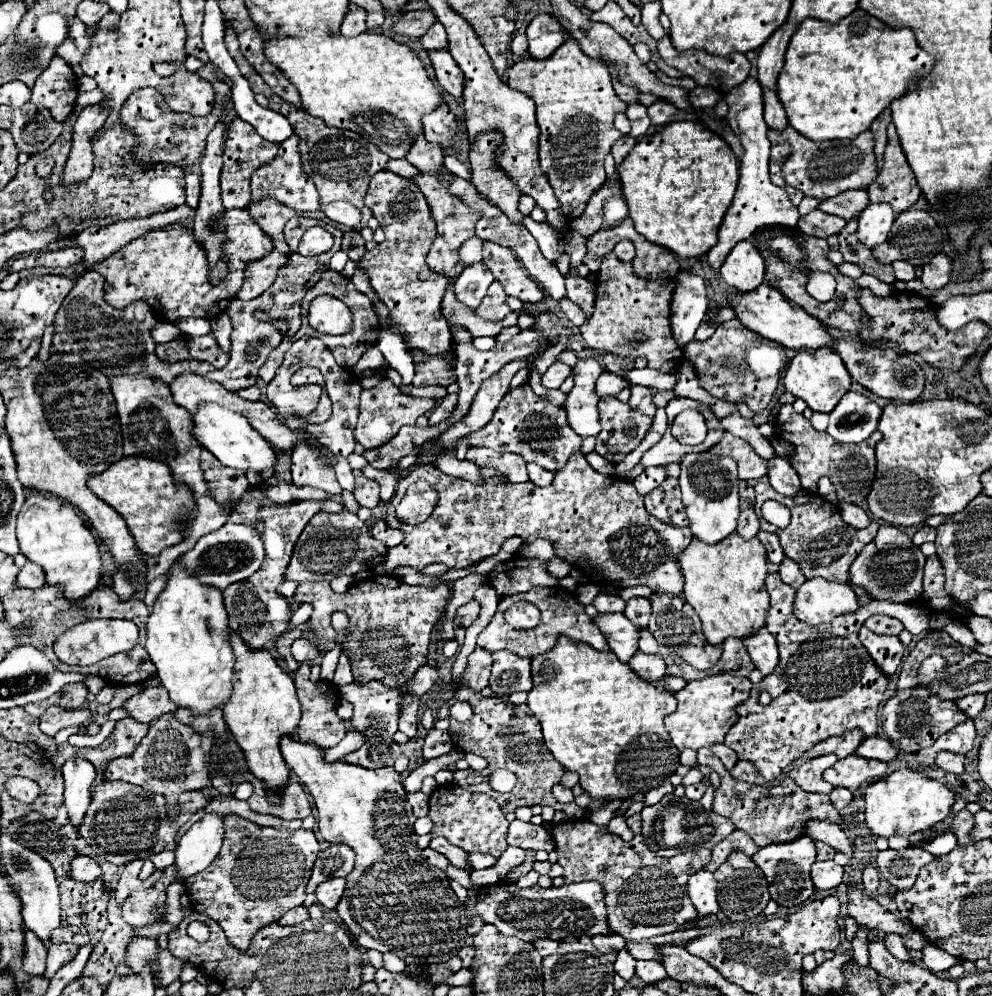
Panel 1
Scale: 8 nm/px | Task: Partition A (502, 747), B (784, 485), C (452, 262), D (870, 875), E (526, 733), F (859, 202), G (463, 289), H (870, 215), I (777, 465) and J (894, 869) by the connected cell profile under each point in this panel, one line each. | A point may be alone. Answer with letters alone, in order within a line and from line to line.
A E
B I
C
D
F
G
H
J

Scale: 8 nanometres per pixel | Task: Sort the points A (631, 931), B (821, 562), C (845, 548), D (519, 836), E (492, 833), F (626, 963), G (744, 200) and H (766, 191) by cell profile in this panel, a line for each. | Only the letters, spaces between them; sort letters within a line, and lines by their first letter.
A
B C
D
E
F
G H

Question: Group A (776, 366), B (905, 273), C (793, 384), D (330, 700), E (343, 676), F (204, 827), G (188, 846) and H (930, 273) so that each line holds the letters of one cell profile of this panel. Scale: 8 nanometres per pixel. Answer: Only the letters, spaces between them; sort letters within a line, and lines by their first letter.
A
B
C
D
E
F G
H

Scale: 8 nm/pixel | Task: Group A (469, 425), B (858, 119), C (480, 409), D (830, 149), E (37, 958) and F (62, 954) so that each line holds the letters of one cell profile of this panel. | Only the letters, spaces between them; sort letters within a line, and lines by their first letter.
A C
B
D
E
F

